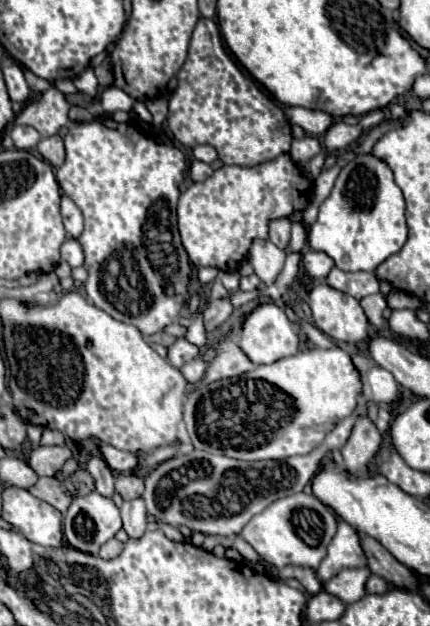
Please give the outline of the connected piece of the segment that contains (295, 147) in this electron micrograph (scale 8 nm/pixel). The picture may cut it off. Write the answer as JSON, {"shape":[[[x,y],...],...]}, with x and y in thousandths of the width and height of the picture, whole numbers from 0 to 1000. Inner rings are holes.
{"shape":[[[709,219],[709,222],[686,222],[677,232],[677,251],[686,260],[709,260],[723,251],[733,251],[747,241],[747,232],[737,228],[733,219]]]}

